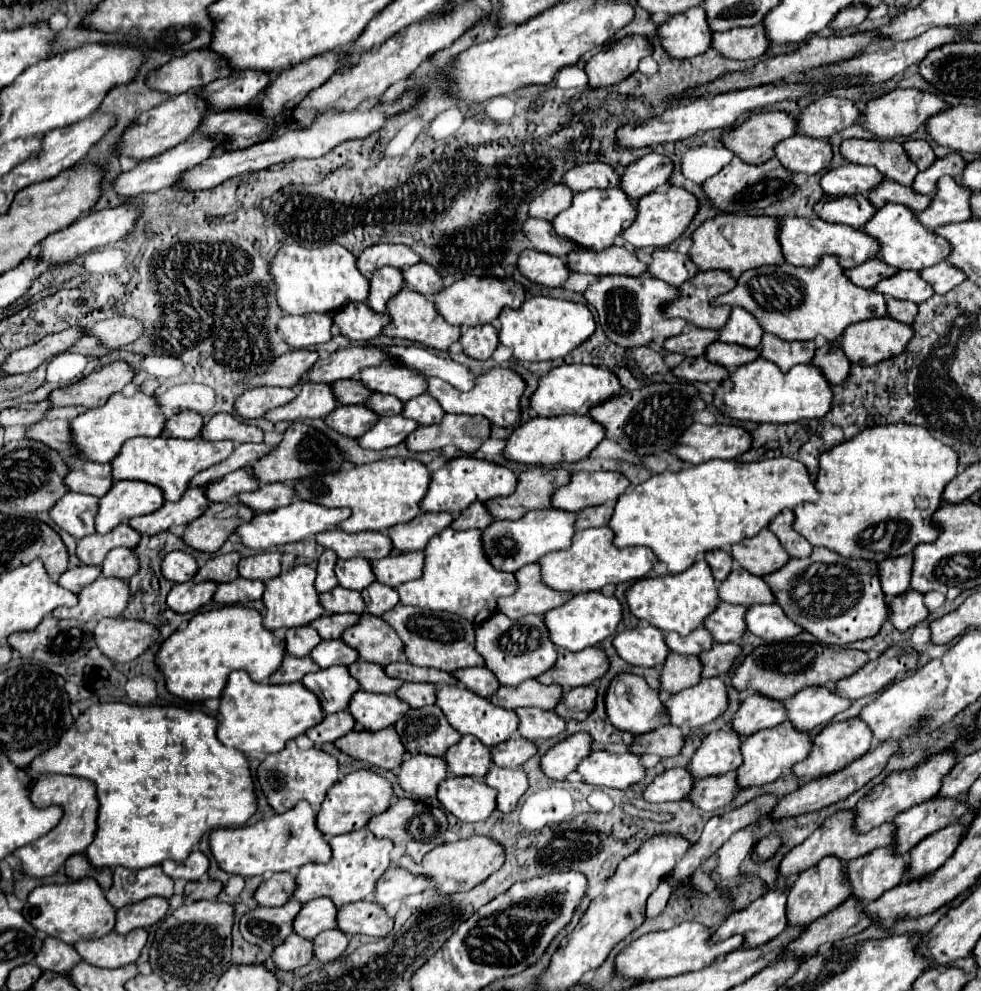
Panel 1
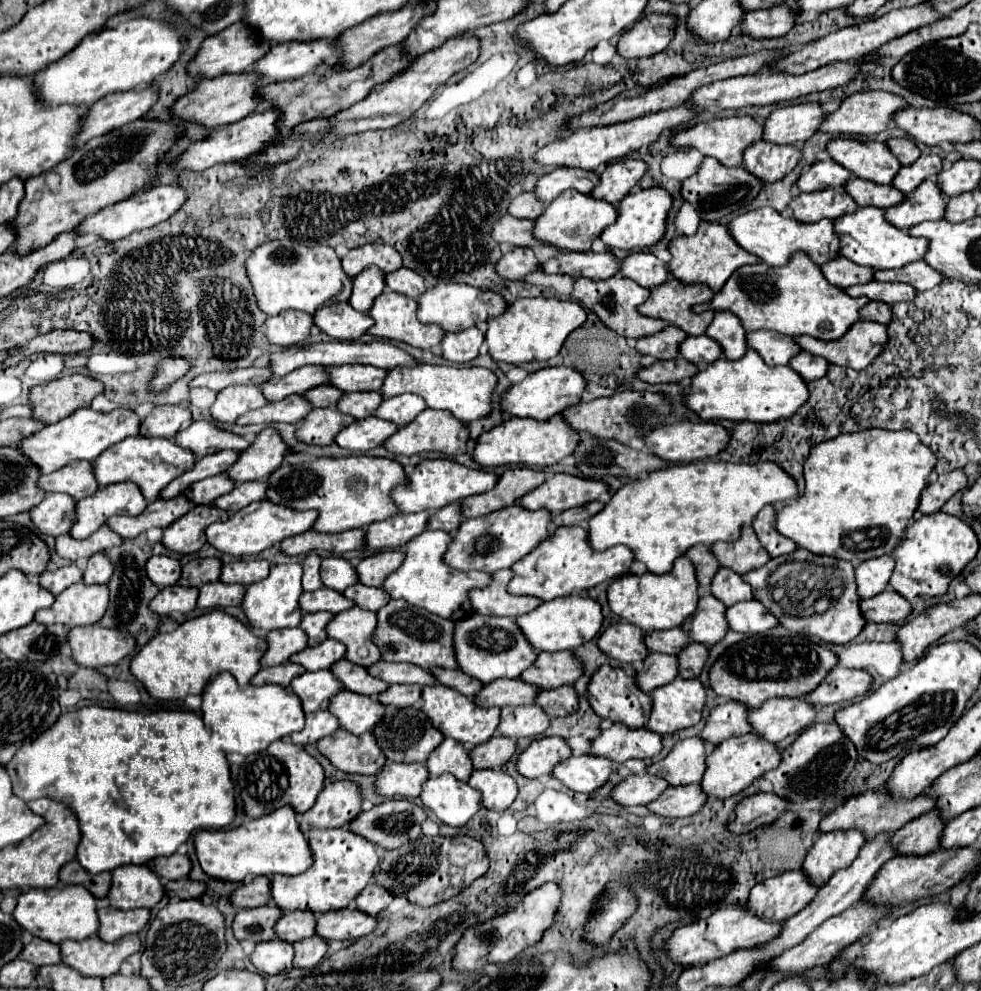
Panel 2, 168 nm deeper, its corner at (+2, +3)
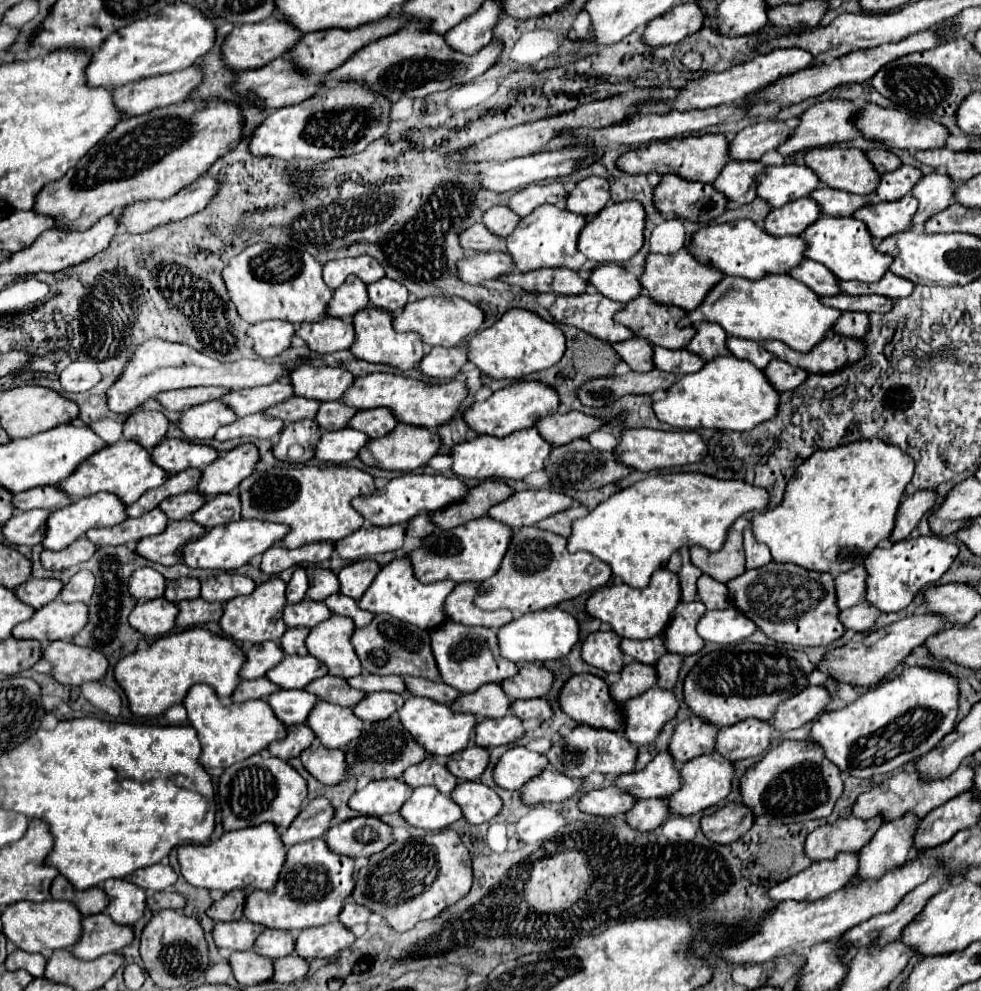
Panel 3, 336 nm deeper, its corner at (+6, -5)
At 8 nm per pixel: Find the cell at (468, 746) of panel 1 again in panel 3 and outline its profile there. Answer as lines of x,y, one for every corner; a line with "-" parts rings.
428,755
422,763
408,767
404,771
404,781
410,787
420,787
420,785
436,785
444,795
450,795
452,789
456,787
456,777
448,771
446,765
440,765
432,755

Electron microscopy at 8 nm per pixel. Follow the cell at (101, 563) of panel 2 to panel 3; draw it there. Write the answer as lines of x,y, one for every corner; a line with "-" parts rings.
78,571
62,589
62,601
66,603
76,603
76,601
82,601
82,603
88,603
90,601
90,595
94,593
94,587
96,587
96,579
90,571

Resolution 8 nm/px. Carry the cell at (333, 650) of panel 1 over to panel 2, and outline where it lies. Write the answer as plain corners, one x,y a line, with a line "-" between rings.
326,639
318,647
306,647
300,653
294,653
290,657
292,663
302,663
306,671
320,671
332,667
338,659
344,657
346,647
334,639

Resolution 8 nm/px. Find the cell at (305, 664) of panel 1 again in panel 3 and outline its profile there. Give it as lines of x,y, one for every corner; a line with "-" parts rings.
260,677
260,679
252,679
252,681
242,681
238,685
238,689
232,695
234,703
242,703
248,699
266,699
270,697
274,691
278,691
280,687
274,685
268,677

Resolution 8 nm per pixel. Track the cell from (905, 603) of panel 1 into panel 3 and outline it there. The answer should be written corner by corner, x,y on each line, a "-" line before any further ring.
858,603
850,609
844,609
840,613
840,619
844,623
846,629
852,629
852,631
868,631
874,627
876,619
882,615
882,611
878,611
878,607
870,605
870,603

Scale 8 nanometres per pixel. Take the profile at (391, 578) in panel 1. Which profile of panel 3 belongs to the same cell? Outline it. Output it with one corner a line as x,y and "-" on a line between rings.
362,559
356,561
352,565
346,565
340,573
340,593
348,595
352,599
360,599
364,595
364,591
370,587
372,579
378,575
380,565
372,559

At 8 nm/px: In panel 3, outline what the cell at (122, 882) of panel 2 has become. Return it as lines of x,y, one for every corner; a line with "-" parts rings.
108,879
104,883
104,891
110,899
106,913
112,917
114,923
120,925
134,925
146,909
146,895
144,889
126,881
126,879

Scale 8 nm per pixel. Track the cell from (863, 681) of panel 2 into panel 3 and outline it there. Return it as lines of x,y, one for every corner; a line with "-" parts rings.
810,685
802,693
786,699
774,715
774,727
778,731
788,731
814,721
832,703
832,693
824,685

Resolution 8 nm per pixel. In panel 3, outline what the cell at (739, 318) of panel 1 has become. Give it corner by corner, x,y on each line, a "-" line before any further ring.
700,323
696,327
696,335
692,339
692,343
688,343
688,351
694,351
696,355
700,355
704,361
722,357
722,355
732,355
726,347
726,331
722,331
722,327
718,327
718,323

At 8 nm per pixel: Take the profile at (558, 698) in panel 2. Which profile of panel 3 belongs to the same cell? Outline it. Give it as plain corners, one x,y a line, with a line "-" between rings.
528,699
528,701
514,701
512,713
520,719
540,719
546,721
554,715
552,705
546,699

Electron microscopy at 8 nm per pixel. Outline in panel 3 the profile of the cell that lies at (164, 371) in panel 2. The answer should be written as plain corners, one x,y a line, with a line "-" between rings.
148,339
138,347
134,359
126,365
126,371
122,377
108,389
108,407
114,413
132,413
136,411
144,401
172,389
184,389
184,387
198,387
198,385
218,385
218,387
228,387
232,391
244,389
244,387
258,387
258,385
270,385
282,377
288,377
294,367
300,365
324,365
318,359
308,359
308,357
298,357
294,363
278,363
278,361
234,361
234,363
220,363
214,361
192,347
186,347
184,343
168,343
162,339

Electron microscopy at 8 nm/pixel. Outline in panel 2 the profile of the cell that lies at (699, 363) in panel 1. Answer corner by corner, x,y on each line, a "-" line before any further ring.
676,357
670,361
656,361
650,367
638,369
636,377
640,377
646,383
678,383
682,379
690,379
698,373
698,369
692,363
686,363
686,359

